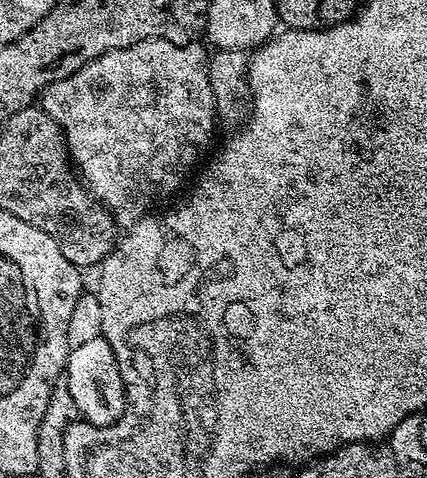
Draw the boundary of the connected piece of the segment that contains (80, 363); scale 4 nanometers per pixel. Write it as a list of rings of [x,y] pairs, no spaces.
[[[101,336],[68,353],[65,381],[73,395],[76,415],[88,426],[112,426],[127,409],[127,393],[123,390],[117,356],[113,356],[113,348]]]

